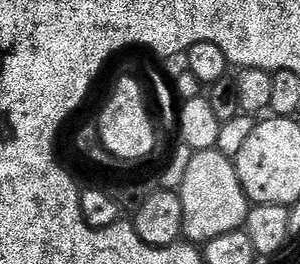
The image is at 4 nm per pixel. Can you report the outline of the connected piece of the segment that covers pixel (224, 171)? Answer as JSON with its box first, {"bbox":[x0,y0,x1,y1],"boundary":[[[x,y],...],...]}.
{"bbox":[179,150,251,246],"boundary":[[[218,150],[194,152],[179,189],[183,202],[183,236],[197,246],[210,244],[219,234],[231,234],[244,225],[251,202],[239,182],[237,165]]]}

